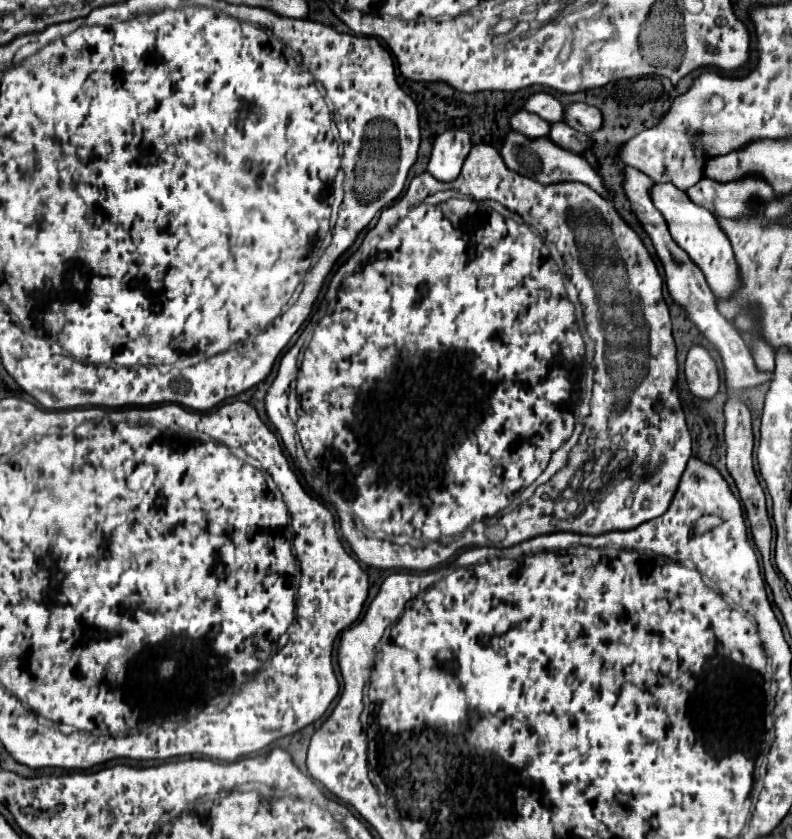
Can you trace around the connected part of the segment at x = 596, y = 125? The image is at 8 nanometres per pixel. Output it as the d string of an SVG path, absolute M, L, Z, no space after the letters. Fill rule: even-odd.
M580 102L570 104L566 108L564 118L566 118L568 126L572 126L574 130L584 132L584 134L592 134L602 128L602 112L588 104L580 104Z

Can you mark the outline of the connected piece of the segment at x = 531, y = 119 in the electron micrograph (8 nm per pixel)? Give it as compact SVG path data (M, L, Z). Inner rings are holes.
M526 110L516 112L510 118L510 124L512 124L514 130L518 130L524 136L528 136L530 140L542 138L542 136L550 136L550 124L546 120L540 120L540 116L532 116Z

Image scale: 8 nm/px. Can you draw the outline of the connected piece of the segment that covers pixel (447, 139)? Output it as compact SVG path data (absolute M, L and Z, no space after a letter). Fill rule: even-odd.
M446 130L434 140L428 172L440 182L452 182L472 148L470 136L462 130Z

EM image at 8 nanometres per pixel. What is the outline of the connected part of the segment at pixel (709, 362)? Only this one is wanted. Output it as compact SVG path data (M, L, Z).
M692 346L686 358L686 380L690 392L698 398L712 398L718 392L720 376L714 358L708 354L704 346Z

